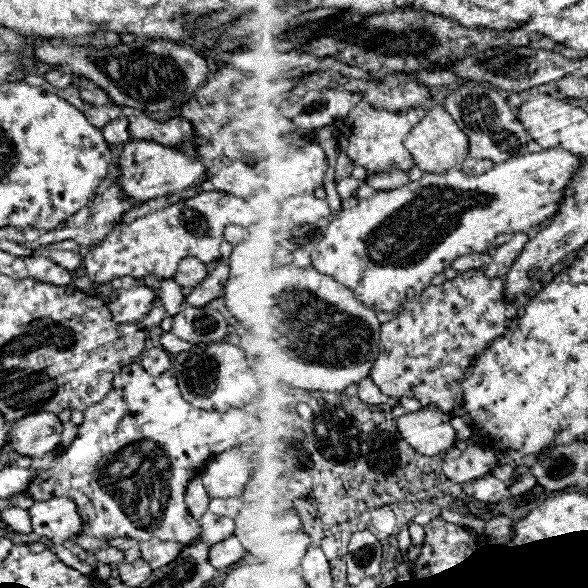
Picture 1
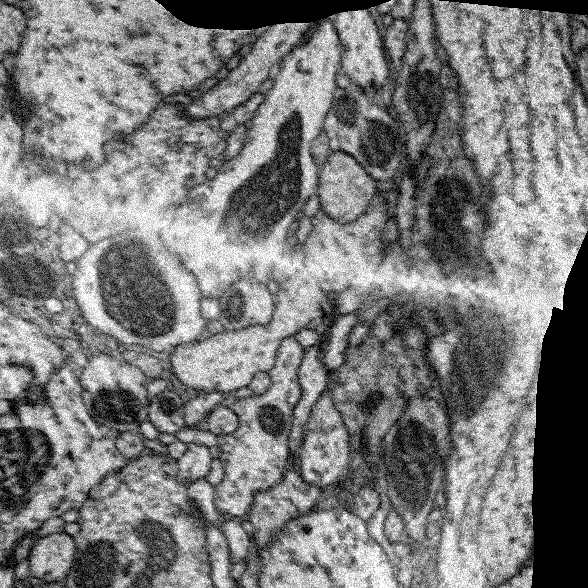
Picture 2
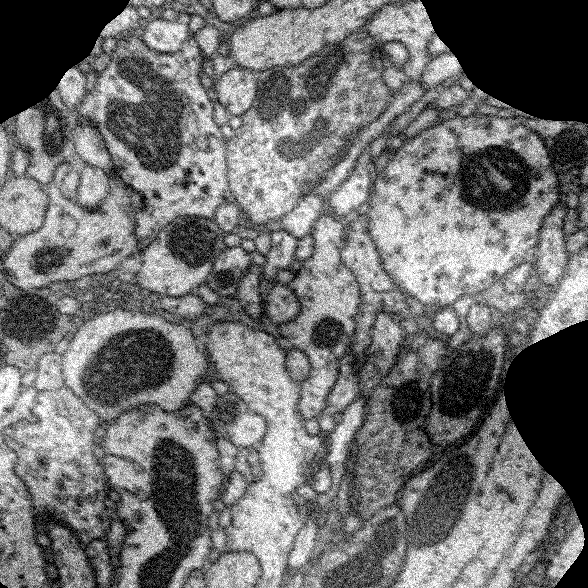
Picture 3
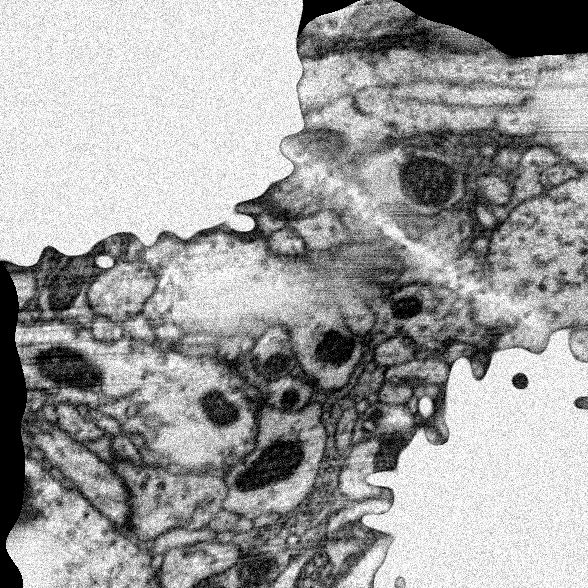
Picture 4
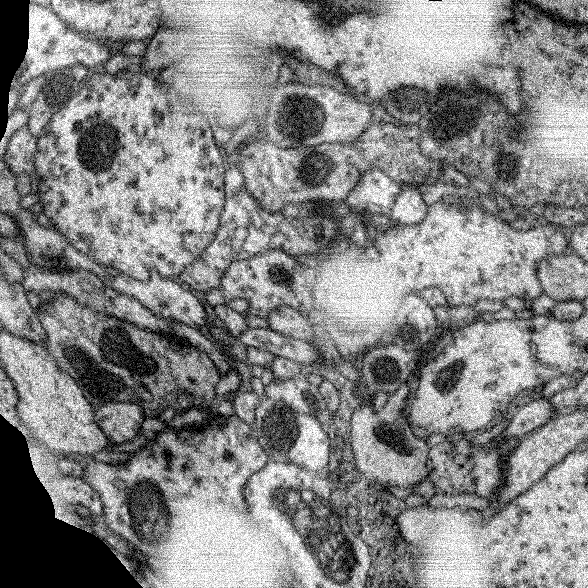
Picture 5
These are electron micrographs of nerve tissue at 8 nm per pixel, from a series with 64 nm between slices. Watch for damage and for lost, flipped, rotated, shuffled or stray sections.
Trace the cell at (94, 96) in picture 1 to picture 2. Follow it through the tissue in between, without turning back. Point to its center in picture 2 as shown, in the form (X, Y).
(393, 526)

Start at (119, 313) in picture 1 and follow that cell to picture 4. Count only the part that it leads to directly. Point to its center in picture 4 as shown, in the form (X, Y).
(434, 371)

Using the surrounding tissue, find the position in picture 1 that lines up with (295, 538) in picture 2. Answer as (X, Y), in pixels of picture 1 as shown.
(76, 203)

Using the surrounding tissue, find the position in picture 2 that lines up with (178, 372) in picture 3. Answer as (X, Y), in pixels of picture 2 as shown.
(178, 317)

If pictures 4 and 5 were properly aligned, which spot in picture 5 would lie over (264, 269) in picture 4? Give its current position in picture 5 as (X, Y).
(429, 242)

